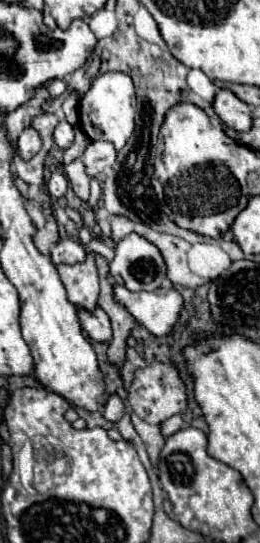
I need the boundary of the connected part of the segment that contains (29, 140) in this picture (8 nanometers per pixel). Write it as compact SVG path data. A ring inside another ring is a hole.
M33 127L23 129L19 137L19 153L23 159L31 159L41 149L41 137Z

